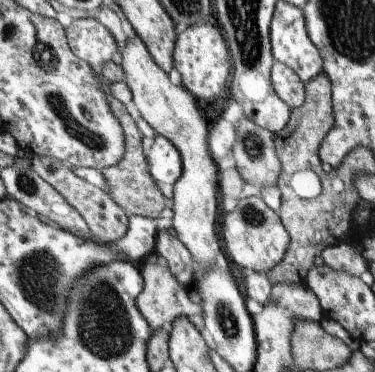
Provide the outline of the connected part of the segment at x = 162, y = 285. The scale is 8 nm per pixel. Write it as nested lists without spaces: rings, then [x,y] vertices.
[[[155,251],[145,257],[139,268],[144,280],[144,289],[136,298],[136,303],[141,315],[149,323],[151,333],[159,327],[168,327],[171,330],[173,321],[178,316],[188,316],[192,319],[198,317],[200,319],[201,305],[190,301],[188,298],[189,289],[179,283],[172,273],[171,267]]]

